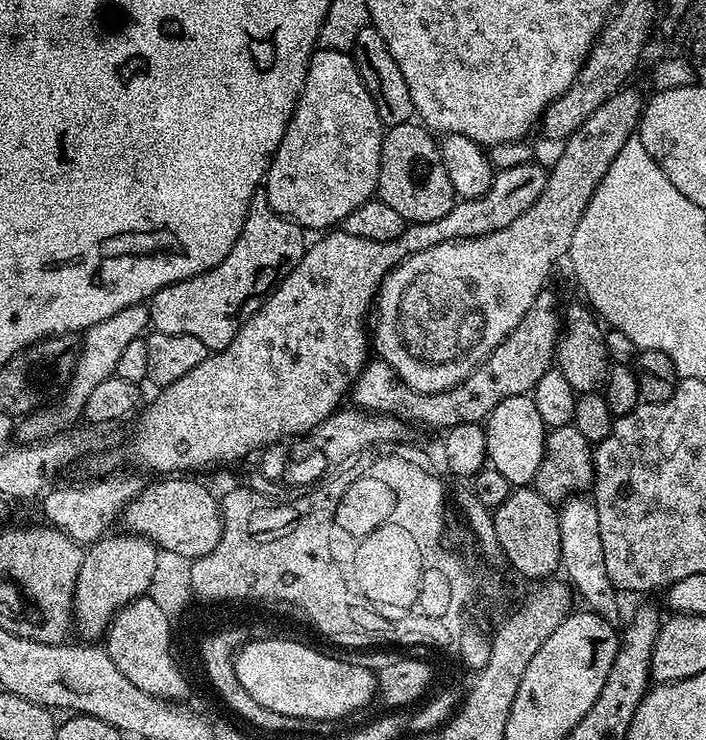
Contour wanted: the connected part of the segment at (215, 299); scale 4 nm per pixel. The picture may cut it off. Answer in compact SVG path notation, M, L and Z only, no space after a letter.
M257 190L254 198L250 198L242 230L234 246L230 246L230 254L226 254L218 266L194 278L159 288L146 304L149 325L162 334L186 334L198 338L209 353L226 350L238 334L245 315L244 307L267 297L284 281L286 274L298 266L304 257L304 236L305 229L272 209L267 191Z

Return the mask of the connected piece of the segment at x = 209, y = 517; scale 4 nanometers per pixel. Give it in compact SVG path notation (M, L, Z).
M160 478L157 484L149 483L140 491L137 500L132 500L123 510L122 524L129 529L129 533L144 536L151 540L161 553L169 552L172 556L185 556L188 562L196 560L199 556L210 554L218 546L222 538L224 520L220 516L220 500L204 484L199 484L196 478Z

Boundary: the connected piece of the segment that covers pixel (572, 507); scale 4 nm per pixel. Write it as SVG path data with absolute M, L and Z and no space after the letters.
M585 495L568 497L559 507L559 533L562 550L560 551L561 571L571 584L573 591L586 602L585 607L598 613L604 621L619 625L620 612L619 591L610 582L606 573L605 551L602 550L601 526L595 503Z

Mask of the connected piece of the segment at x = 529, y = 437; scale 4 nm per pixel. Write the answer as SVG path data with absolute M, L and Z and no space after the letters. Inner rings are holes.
M531 395L506 398L506 402L498 402L494 410L483 421L486 434L486 454L488 464L506 478L510 486L528 486L538 474L538 466L544 457L544 438L546 429L538 410L534 406Z

